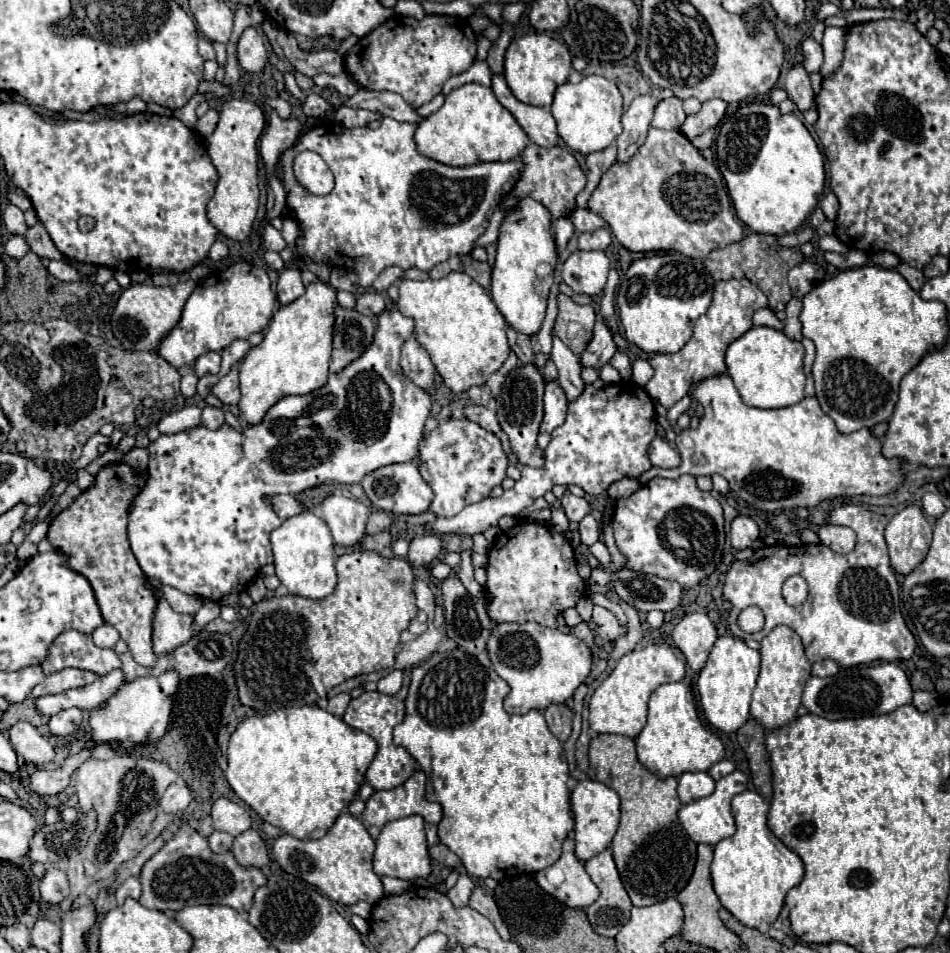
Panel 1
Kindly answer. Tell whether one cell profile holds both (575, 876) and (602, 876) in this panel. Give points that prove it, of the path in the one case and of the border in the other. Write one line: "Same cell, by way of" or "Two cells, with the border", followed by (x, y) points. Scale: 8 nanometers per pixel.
Two cells, with the border (584, 863), (587, 874), (600, 892), (599, 898), (586, 909)

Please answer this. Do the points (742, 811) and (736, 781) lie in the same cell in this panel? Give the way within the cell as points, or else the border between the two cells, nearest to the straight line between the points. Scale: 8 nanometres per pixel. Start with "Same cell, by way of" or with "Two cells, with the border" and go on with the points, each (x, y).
Two cells, with the border (714, 846), (717, 842), (730, 838), (735, 834), (736, 825), (731, 810), (731, 802), (737, 794), (748, 790)

